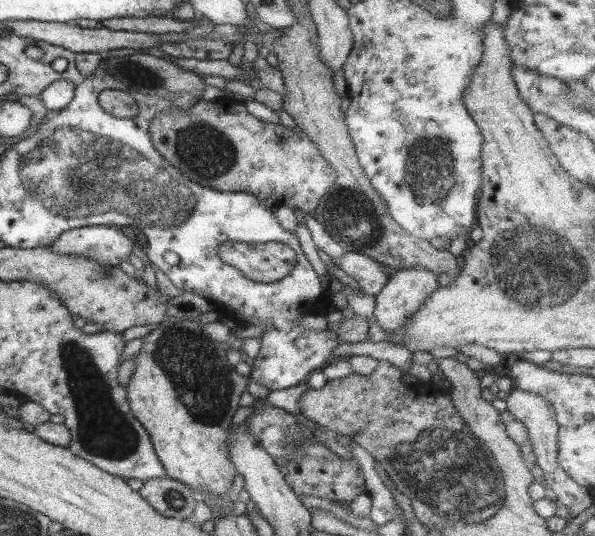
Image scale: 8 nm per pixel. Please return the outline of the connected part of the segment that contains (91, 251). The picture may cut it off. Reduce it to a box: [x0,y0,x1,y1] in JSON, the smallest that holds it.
[46,225,132,265]

